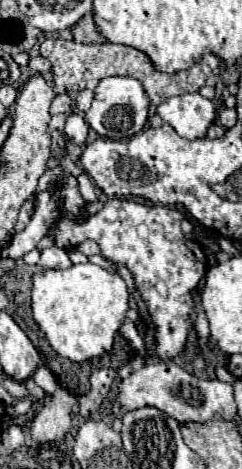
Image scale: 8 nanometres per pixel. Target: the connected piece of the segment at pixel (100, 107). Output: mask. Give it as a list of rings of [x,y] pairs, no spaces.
[[[105,77],[95,87],[95,99],[91,109],[85,113],[85,121],[93,131],[109,139],[129,139],[143,129],[149,115],[149,95],[137,79],[131,77]]]

